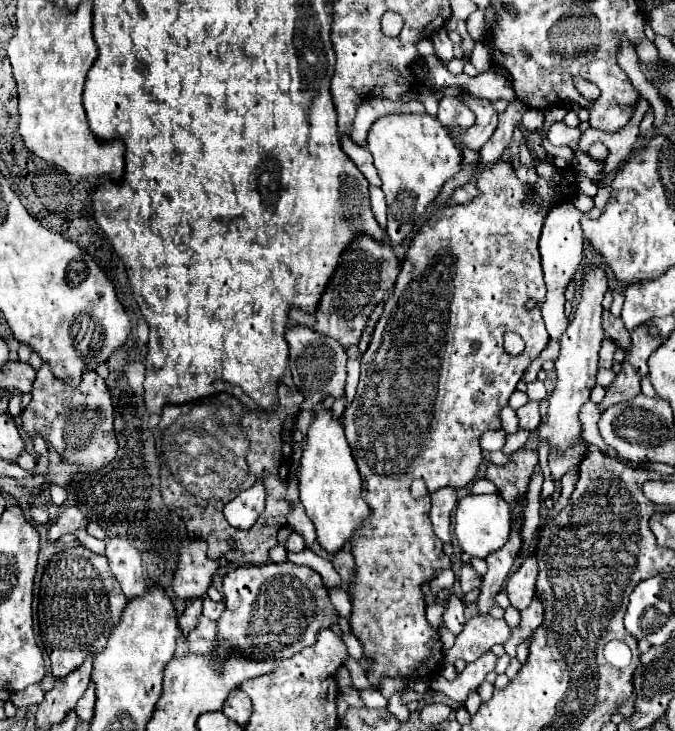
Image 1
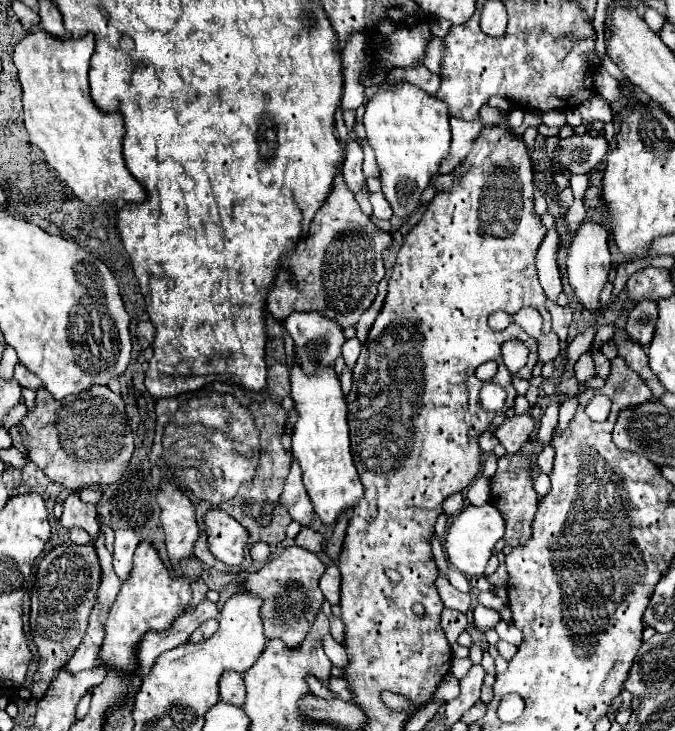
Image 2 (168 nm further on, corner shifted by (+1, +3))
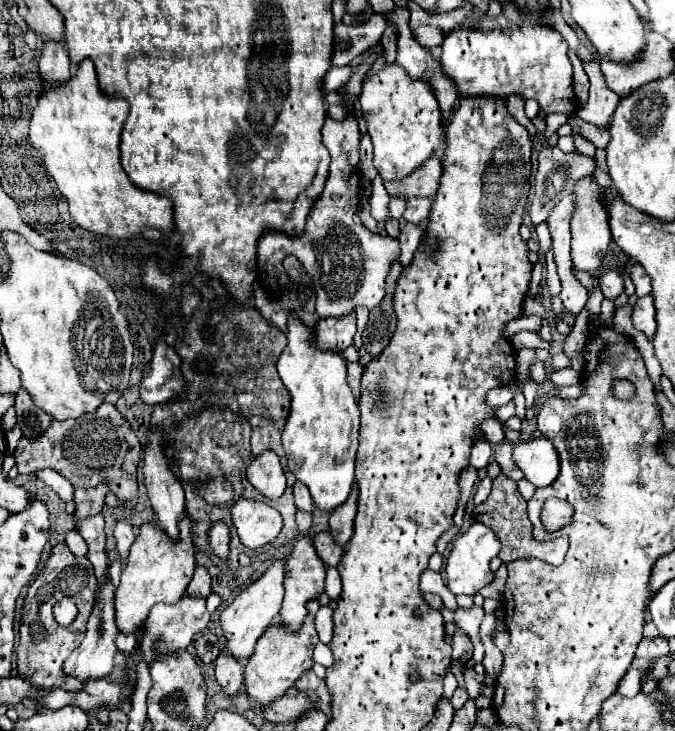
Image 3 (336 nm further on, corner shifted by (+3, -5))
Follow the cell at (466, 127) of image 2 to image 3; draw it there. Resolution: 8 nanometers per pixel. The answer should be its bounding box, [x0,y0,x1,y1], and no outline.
[385,153,441,197]

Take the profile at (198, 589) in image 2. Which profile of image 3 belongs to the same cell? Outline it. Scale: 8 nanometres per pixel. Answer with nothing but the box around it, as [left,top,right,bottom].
[187,567,211,597]

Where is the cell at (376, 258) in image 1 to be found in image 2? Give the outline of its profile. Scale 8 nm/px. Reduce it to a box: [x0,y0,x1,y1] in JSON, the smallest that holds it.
[267,173,391,327]

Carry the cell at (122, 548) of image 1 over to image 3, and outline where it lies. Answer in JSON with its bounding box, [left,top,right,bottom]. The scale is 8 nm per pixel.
[115,521,135,559]

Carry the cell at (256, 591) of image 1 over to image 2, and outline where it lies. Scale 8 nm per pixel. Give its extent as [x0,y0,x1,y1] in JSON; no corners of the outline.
[243,545,325,647]

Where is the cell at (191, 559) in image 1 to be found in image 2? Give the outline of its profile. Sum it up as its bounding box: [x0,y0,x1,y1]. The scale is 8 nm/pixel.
[157,481,201,567]

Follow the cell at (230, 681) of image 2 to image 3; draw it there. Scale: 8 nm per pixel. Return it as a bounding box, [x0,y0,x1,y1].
[215,649,243,697]

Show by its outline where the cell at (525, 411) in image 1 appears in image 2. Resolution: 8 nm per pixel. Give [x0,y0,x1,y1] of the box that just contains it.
[495,413,535,453]

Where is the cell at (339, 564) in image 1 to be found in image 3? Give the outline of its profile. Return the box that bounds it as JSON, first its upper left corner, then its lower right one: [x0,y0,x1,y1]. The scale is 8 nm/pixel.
[329,485,359,545]

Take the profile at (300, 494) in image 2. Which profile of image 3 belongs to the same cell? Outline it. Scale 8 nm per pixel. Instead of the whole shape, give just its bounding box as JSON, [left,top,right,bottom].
[293,481,313,511]

